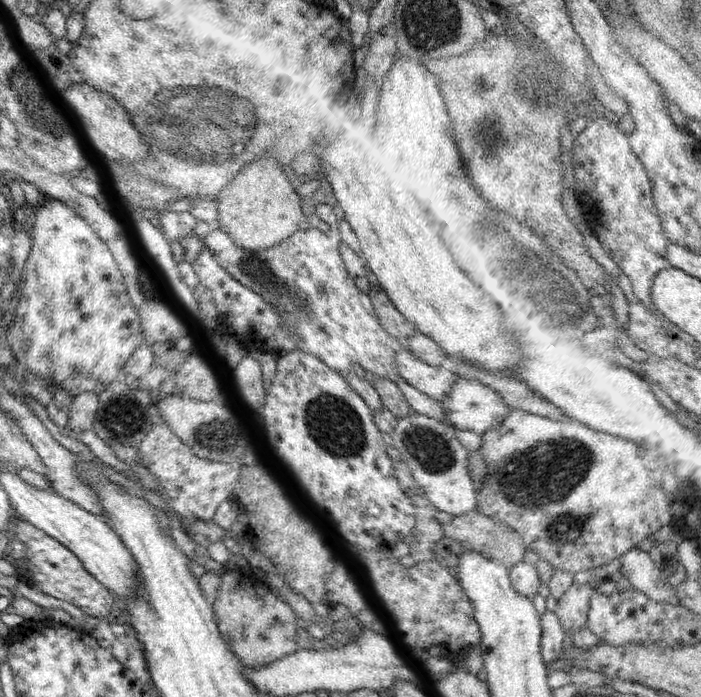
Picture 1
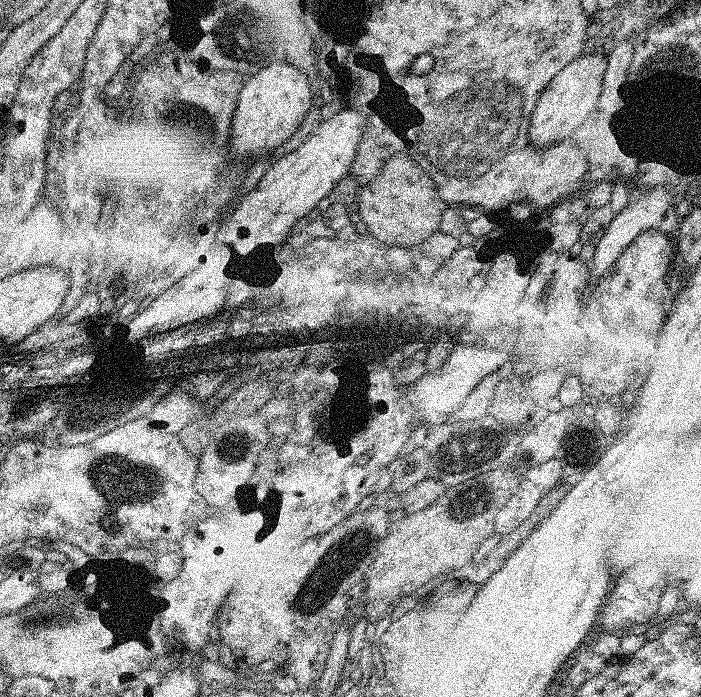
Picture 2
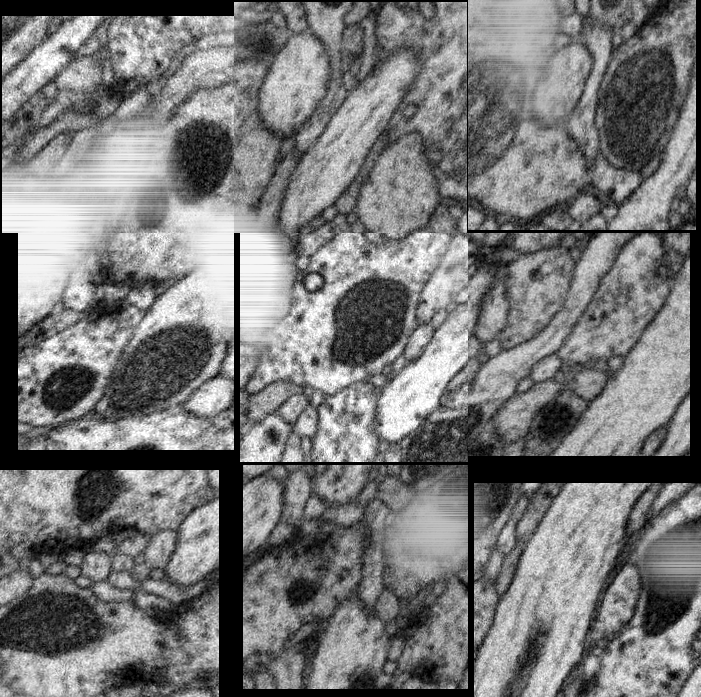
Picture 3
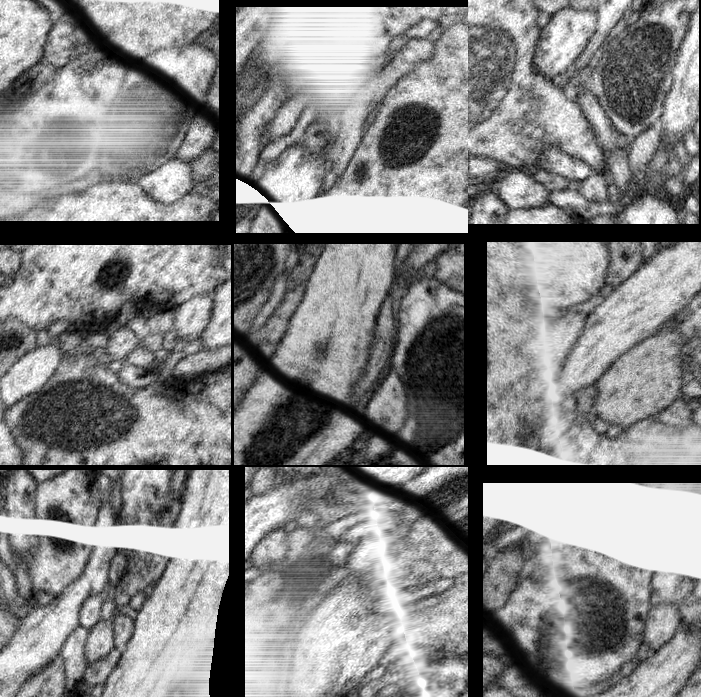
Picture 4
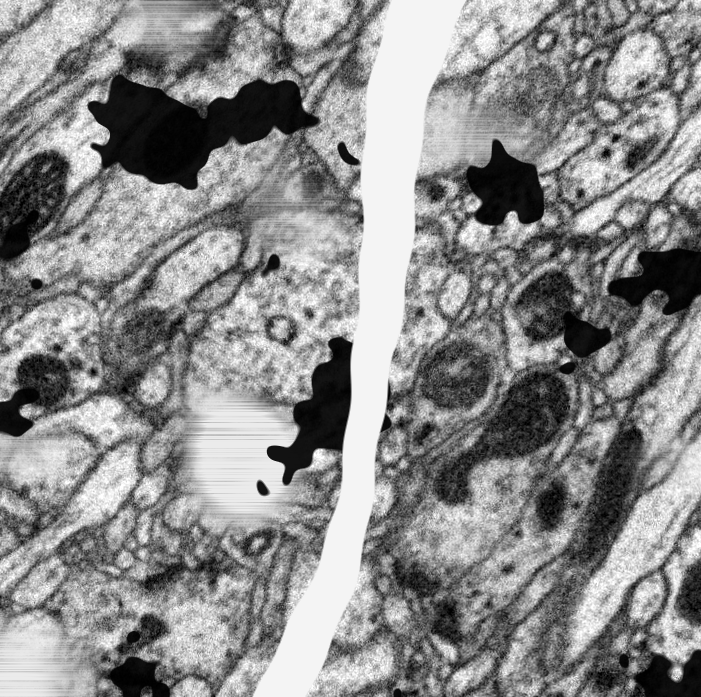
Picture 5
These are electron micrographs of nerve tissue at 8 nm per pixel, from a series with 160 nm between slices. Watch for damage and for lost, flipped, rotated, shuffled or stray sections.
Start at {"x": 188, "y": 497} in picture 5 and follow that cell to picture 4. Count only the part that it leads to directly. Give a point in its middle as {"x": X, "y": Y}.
{"x": 193, "y": 318}

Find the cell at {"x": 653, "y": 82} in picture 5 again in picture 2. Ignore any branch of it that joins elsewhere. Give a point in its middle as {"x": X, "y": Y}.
{"x": 568, "y": 103}

